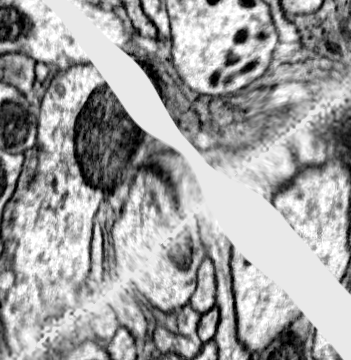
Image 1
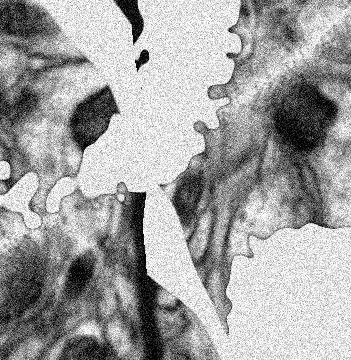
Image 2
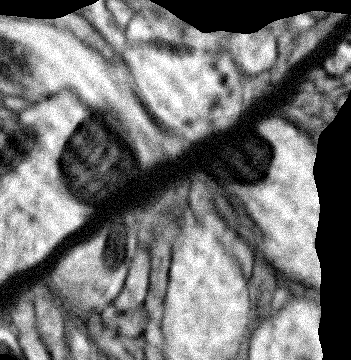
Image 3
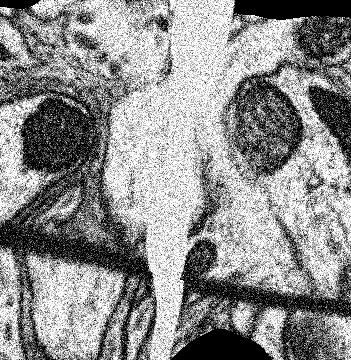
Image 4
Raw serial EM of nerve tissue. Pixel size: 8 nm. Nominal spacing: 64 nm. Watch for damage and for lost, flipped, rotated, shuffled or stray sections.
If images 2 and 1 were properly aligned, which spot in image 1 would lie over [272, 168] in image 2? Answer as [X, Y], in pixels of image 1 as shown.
[316, 174]

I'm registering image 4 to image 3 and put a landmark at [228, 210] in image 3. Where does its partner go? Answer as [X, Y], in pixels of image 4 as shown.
[36, 203]

